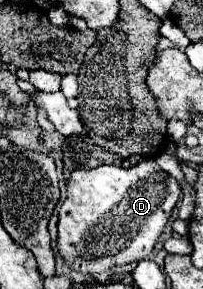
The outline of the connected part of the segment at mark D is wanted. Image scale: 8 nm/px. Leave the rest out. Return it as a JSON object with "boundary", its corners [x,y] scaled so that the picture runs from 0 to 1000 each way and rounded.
{"boundary":[[[700,550],[670,578],[601,585],[571,571],[493,571],[473,585],[374,585],[325,633],[325,696],[296,716],[286,758],[286,855],[315,903],[404,945],[512,945],[552,924],[680,910],[739,889],[768,834],[788,827],[837,737],[897,654],[857,612],[788,592],[749,550]]]}

